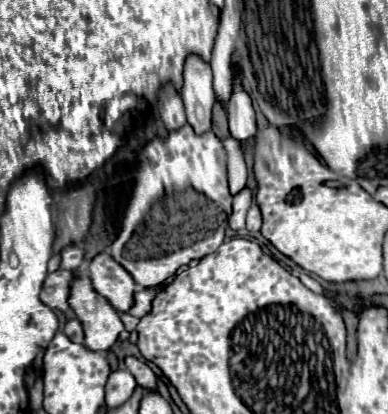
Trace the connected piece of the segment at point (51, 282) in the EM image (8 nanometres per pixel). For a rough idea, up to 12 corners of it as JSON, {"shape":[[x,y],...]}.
{"shape":[[66,269],[48,273],[40,299],[44,305],[68,311],[74,273]]}

